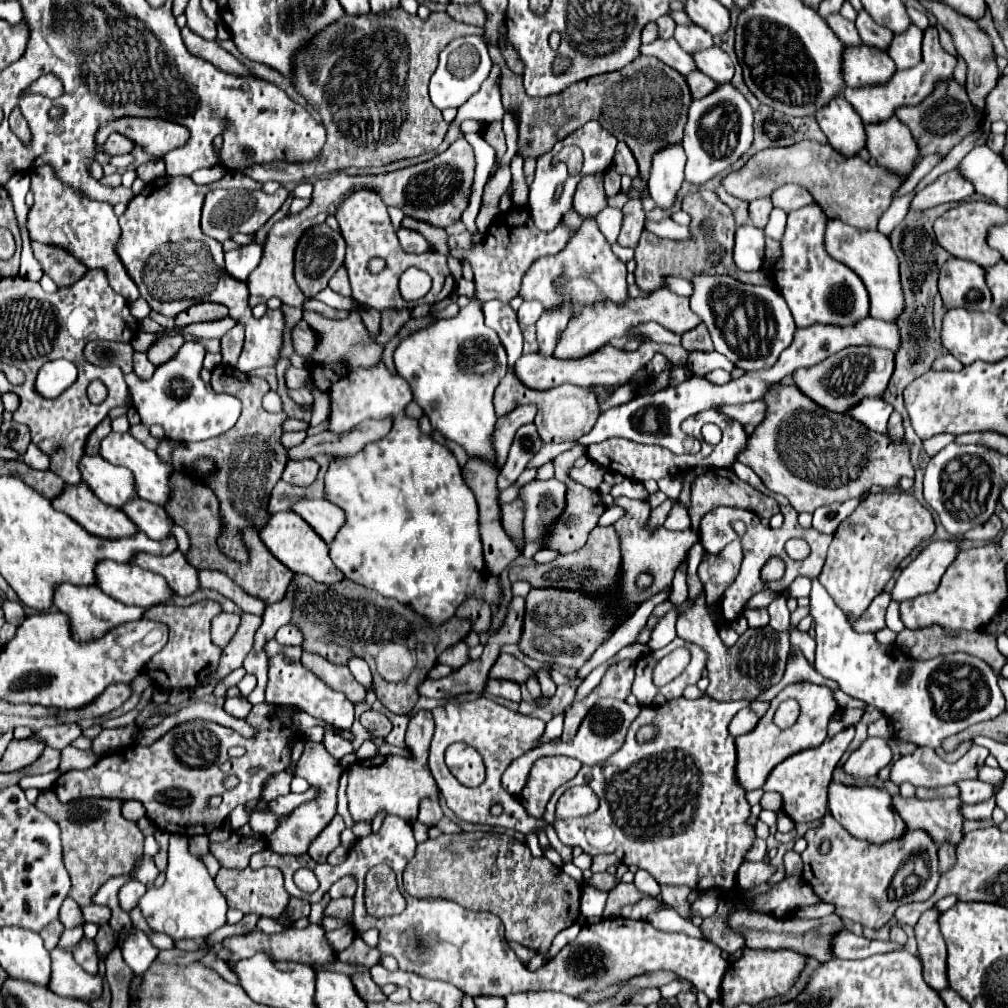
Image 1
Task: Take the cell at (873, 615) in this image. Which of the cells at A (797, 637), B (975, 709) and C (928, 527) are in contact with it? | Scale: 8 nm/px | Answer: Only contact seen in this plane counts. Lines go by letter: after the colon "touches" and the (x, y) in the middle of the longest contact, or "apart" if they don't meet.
A: apart
B: touches (855, 629)
C: touches (866, 608)

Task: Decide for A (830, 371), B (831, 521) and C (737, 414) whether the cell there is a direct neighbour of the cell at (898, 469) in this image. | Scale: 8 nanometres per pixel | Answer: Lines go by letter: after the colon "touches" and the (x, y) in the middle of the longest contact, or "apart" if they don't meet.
A: touches (815, 401)
B: touches (834, 502)
C: touches (764, 414)

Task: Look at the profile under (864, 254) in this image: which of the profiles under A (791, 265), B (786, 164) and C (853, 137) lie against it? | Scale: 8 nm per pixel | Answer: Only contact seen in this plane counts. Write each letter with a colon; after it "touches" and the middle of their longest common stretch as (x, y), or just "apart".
A: touches (848, 267)
B: touches (851, 225)
C: apart

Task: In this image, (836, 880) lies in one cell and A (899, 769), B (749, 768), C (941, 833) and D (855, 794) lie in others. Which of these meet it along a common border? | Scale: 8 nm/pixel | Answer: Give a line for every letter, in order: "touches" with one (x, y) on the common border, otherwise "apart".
A: apart
B: apart
C: touches (926, 833)
D: touches (863, 839)

